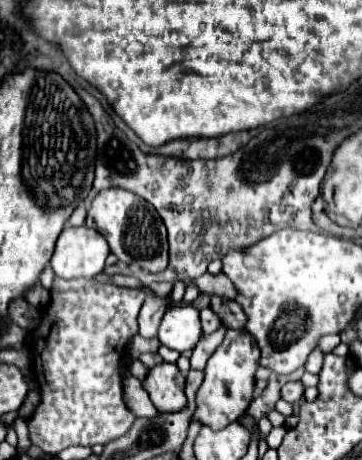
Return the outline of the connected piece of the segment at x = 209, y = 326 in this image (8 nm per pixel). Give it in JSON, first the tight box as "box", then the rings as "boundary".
{"box":[200,308,220,336],"boundary":[[[210,308],[200,310],[200,318],[202,318],[202,336],[208,336],[220,328],[220,318]]]}

